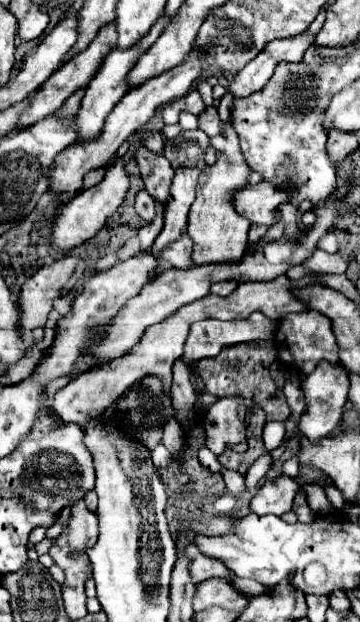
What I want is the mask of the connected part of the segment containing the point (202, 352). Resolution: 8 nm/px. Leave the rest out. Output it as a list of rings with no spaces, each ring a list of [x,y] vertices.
[[[252,313],[248,319],[234,319],[234,321],[220,321],[220,319],[202,319],[190,327],[190,335],[184,345],[184,361],[190,365],[192,361],[214,357],[226,345],[236,345],[244,341],[260,341],[260,339],[274,339],[276,321],[264,317],[264,313]]]

